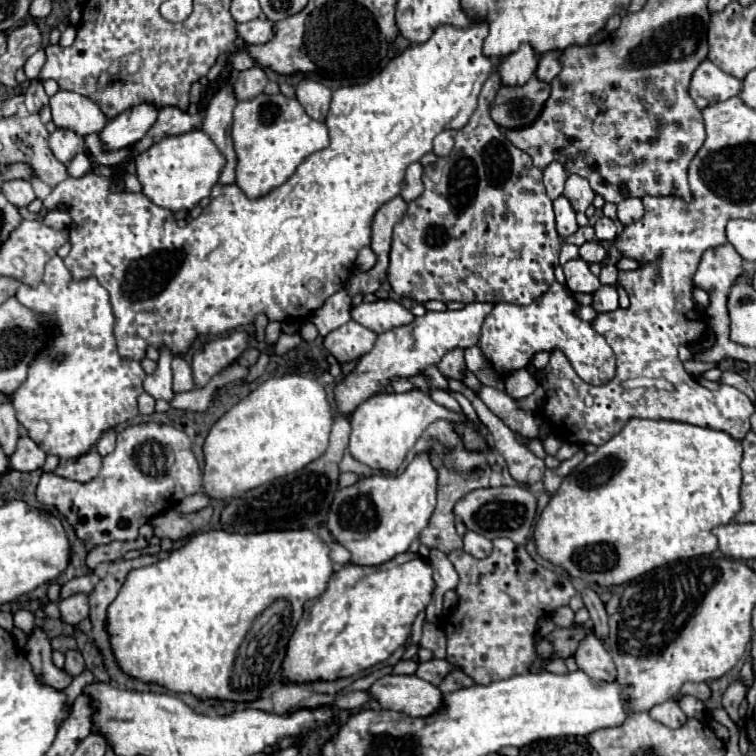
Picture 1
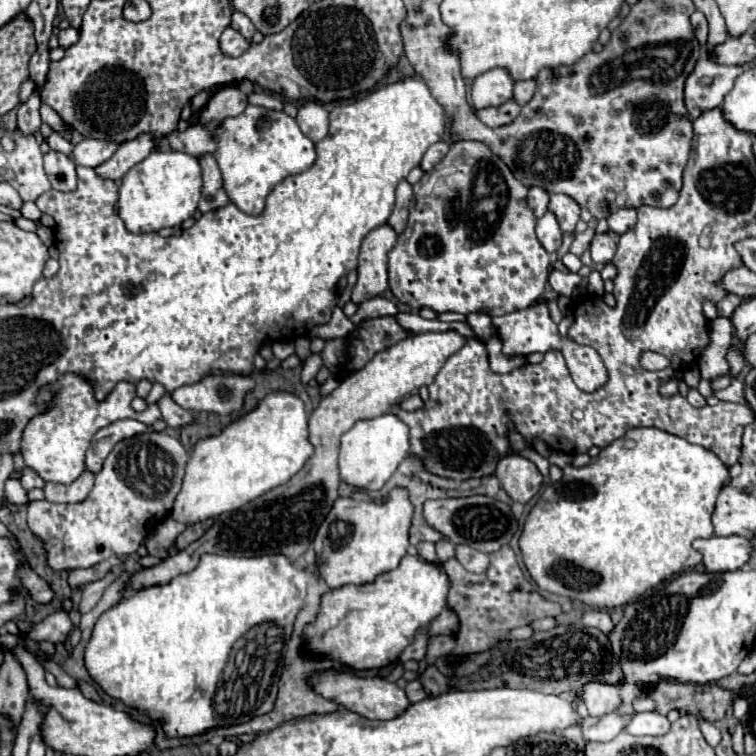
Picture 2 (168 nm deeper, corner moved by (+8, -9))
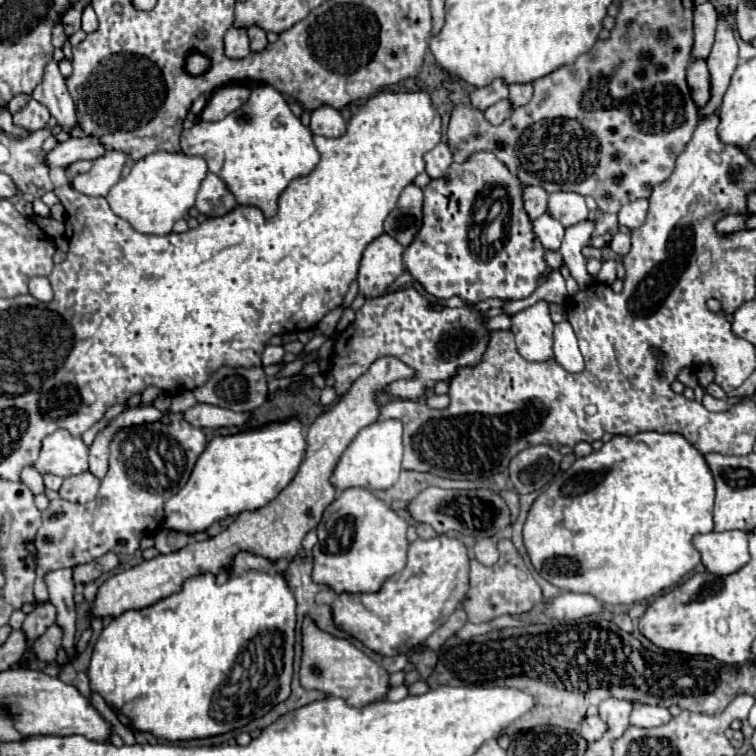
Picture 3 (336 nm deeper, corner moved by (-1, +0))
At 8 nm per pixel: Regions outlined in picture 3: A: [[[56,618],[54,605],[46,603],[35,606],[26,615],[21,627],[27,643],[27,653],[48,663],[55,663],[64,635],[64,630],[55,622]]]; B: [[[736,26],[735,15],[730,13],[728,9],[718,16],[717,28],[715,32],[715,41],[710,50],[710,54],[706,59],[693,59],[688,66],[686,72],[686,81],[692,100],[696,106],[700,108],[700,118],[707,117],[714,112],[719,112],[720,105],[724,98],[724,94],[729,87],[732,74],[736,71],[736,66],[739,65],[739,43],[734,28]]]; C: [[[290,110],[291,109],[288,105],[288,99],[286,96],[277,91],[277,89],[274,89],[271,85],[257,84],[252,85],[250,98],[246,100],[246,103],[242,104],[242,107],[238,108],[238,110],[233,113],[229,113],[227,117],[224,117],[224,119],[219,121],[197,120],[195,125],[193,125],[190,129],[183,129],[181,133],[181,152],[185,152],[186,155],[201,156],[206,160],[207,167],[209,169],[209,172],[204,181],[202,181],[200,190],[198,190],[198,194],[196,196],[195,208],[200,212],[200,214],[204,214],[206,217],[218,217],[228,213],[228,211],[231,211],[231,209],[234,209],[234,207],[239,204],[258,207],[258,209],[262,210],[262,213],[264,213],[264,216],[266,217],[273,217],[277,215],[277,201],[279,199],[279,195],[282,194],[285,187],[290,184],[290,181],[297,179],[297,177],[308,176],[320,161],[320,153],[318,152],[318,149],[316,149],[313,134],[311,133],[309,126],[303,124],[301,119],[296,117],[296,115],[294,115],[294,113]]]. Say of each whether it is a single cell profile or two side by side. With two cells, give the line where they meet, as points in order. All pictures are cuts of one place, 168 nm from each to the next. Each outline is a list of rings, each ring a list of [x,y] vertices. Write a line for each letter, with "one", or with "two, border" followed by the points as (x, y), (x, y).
A: two, border (55, 622), (33, 642), (31, 646), (32, 652)
B: two, border (706, 59), (710, 80), (710, 98), (700, 109)
C: two, border (209, 172), (214, 172), (223, 181), (237, 203)

